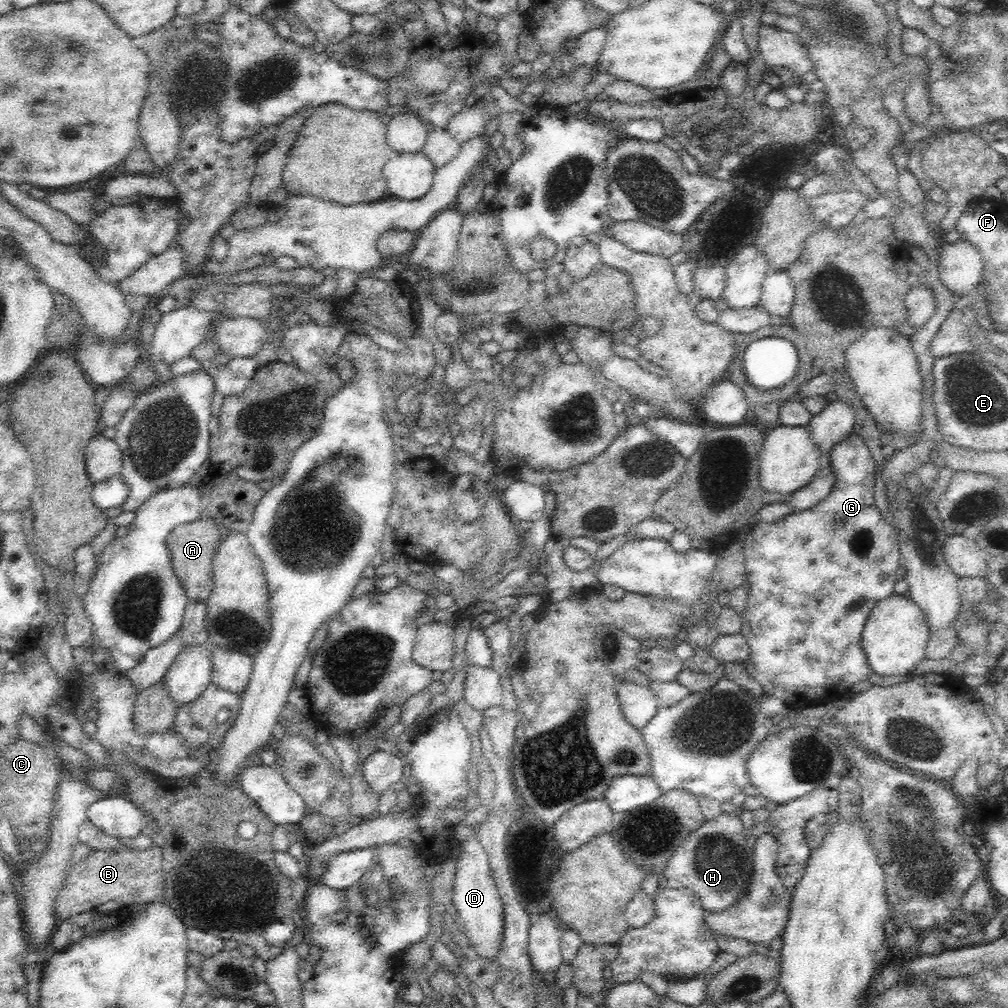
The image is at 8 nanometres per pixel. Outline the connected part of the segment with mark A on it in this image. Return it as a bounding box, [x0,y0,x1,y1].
[166,518,224,602]

